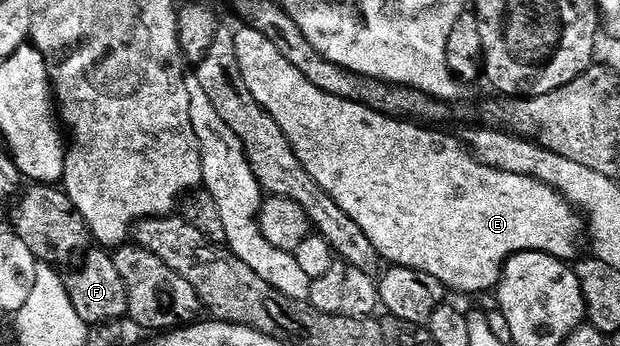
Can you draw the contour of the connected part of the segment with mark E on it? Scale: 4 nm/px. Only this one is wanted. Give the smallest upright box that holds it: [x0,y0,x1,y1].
[234,28,582,296]

